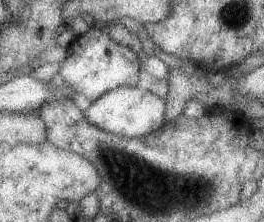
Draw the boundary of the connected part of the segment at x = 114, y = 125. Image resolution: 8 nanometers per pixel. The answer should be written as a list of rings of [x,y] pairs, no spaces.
[[[118,86],[103,93],[90,103],[82,104],[86,121],[105,132],[112,132],[126,138],[144,136],[156,132],[164,122],[164,99],[148,90]]]

